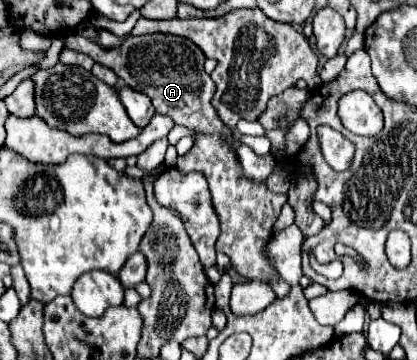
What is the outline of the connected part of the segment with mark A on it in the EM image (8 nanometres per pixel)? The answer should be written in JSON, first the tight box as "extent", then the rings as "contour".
{"extent":[64,34,288,280],"contour":[[[68,34],[64,44],[66,48],[84,52],[92,56],[94,62],[114,70],[124,84],[146,94],[152,100],[156,112],[168,114],[176,124],[184,124],[198,132],[194,148],[186,156],[178,158],[176,168],[182,172],[198,170],[208,178],[212,204],[222,226],[220,238],[216,242],[216,252],[226,254],[232,260],[232,266],[248,280],[278,278],[278,274],[270,268],[270,264],[264,258],[264,246],[266,246],[264,242],[270,240],[272,224],[278,218],[282,206],[288,202],[288,196],[270,194],[264,182],[254,184],[246,180],[240,162],[236,158],[236,150],[230,148],[230,142],[222,142],[222,138],[230,138],[232,134],[220,122],[220,118],[216,116],[210,104],[216,86],[212,78],[204,72],[204,60],[206,60],[204,52],[200,52],[200,48],[194,42],[178,36],[152,36],[152,40],[156,42],[150,44],[148,36],[130,36],[120,48],[104,50],[80,34]]]}

